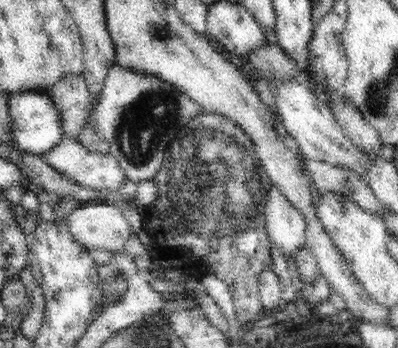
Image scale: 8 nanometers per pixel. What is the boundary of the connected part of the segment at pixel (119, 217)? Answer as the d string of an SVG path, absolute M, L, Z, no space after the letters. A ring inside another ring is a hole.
M86 202L66 215L67 229L74 240L86 249L122 253L133 233L130 223L114 204Z

